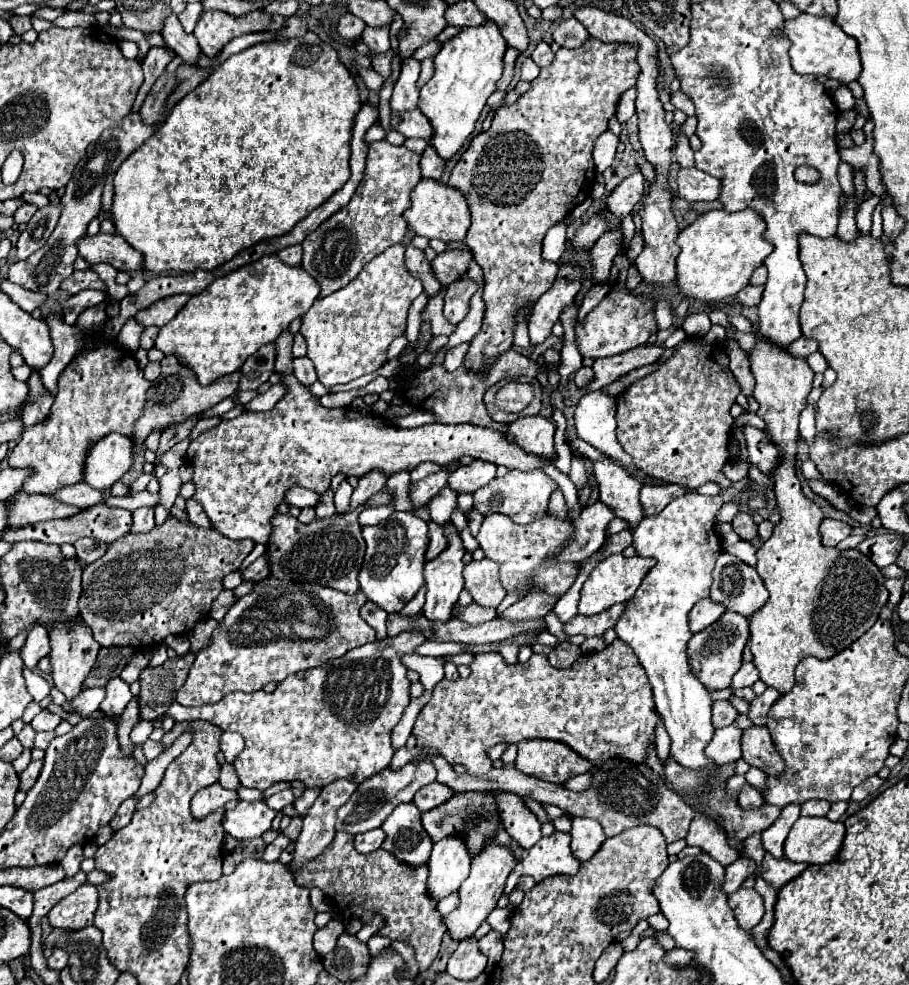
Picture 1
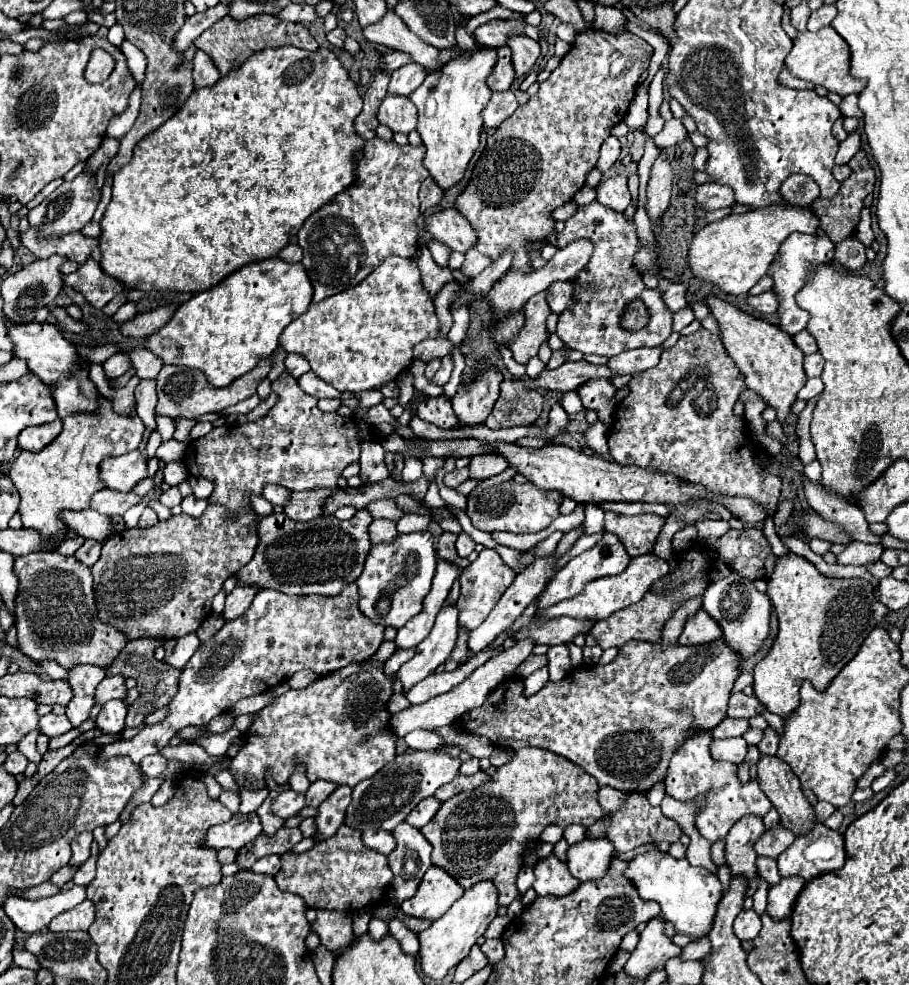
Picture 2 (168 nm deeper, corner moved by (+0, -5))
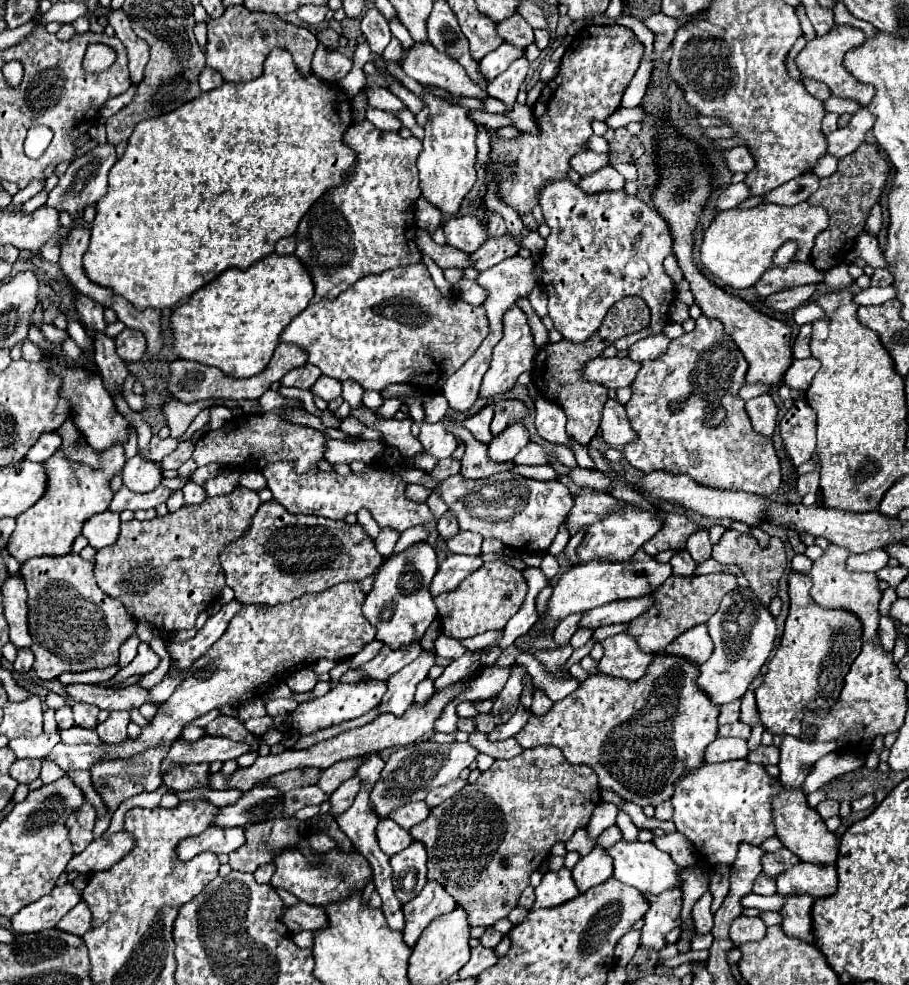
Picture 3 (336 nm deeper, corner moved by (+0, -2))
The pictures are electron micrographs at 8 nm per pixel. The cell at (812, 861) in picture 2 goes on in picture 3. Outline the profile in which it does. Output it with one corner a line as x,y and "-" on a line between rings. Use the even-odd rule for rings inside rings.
799,862
779,878
777,892
781,896
801,896
809,894
815,900
837,892
837,872
835,866
815,866

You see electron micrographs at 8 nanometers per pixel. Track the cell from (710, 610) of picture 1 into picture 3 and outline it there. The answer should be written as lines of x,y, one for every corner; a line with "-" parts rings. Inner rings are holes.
695,626
695,630
687,630
683,638
677,638
665,650
669,656
681,656
701,666
711,656
711,638
707,634
707,626

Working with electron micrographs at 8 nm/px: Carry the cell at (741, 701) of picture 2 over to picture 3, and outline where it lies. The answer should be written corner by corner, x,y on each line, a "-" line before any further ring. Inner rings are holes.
735,700
735,702
729,702
727,706
721,708
721,714
719,714
719,724
733,724
739,720
739,704
741,700

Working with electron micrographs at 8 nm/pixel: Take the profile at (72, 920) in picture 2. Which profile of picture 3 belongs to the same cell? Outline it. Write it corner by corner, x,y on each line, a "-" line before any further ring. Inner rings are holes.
79,902
75,908
71,908
71,912
67,912
61,922
57,924
59,930
75,934
75,936
83,936
87,930
91,930
91,910
85,902

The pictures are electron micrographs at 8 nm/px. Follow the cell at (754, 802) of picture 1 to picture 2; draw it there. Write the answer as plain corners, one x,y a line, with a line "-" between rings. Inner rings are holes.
745,815
741,817
731,831
727,833
725,841
725,859
731,867
731,875
745,875
751,881
751,889
747,891
747,897
755,893
755,873
757,873
757,853
753,849
753,843
761,837
761,833
765,831
763,819
759,819
759,815

